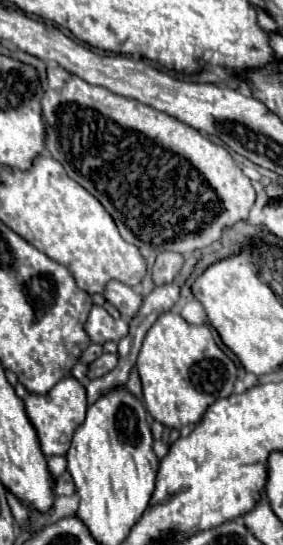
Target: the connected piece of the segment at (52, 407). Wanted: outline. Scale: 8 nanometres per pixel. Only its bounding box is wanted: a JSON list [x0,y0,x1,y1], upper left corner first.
[25,377,87,457]

